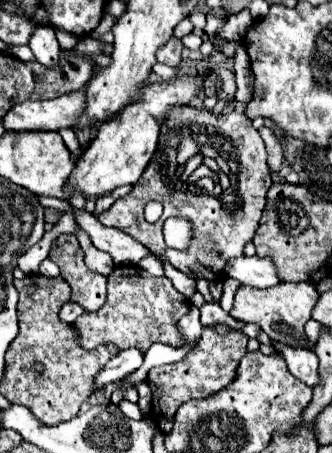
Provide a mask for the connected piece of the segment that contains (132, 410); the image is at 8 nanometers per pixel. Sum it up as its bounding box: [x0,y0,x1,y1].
[120,400,148,420]

